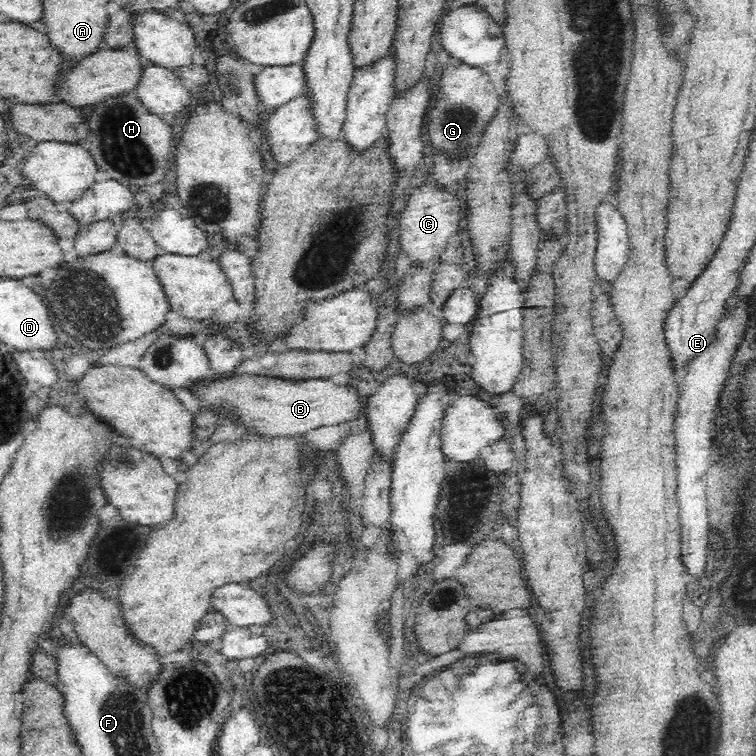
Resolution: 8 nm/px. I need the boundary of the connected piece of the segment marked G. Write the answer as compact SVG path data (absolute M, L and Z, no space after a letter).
M464 63L444 68L434 106L427 112L425 120L428 125L425 132L435 151L432 177L440 185L455 187L457 182L467 179L474 148L496 112L498 98L490 76L482 72L481 68Z

